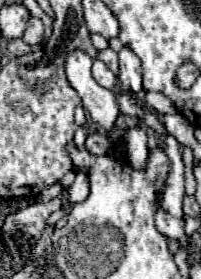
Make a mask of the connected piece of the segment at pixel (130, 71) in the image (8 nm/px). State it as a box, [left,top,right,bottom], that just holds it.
[120,47,142,95]

